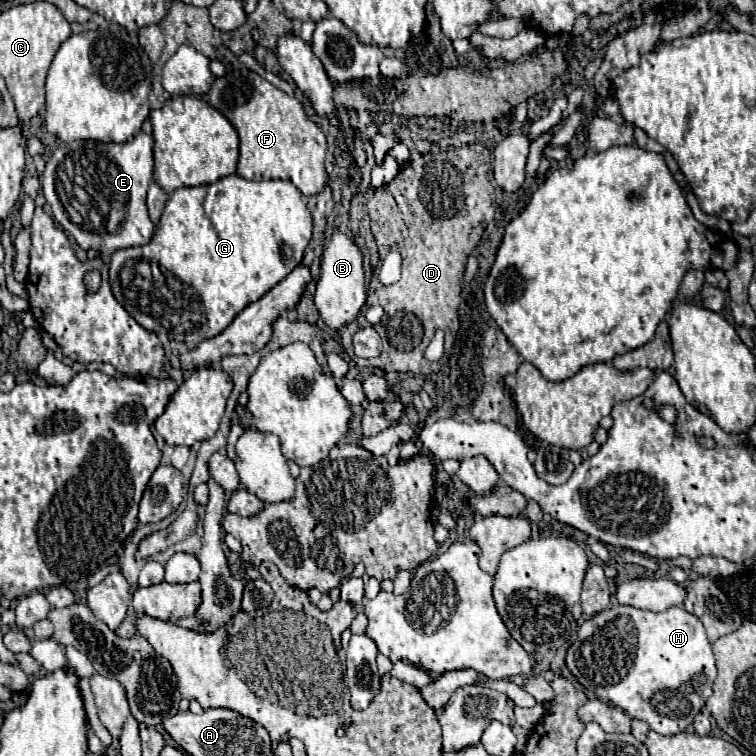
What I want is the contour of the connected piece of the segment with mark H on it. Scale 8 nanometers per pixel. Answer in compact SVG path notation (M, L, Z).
M613 603L583 621L565 663L583 689L621 707L631 719L645 721L659 735L685 731L703 709L717 677L705 627L683 607L653 613Z

